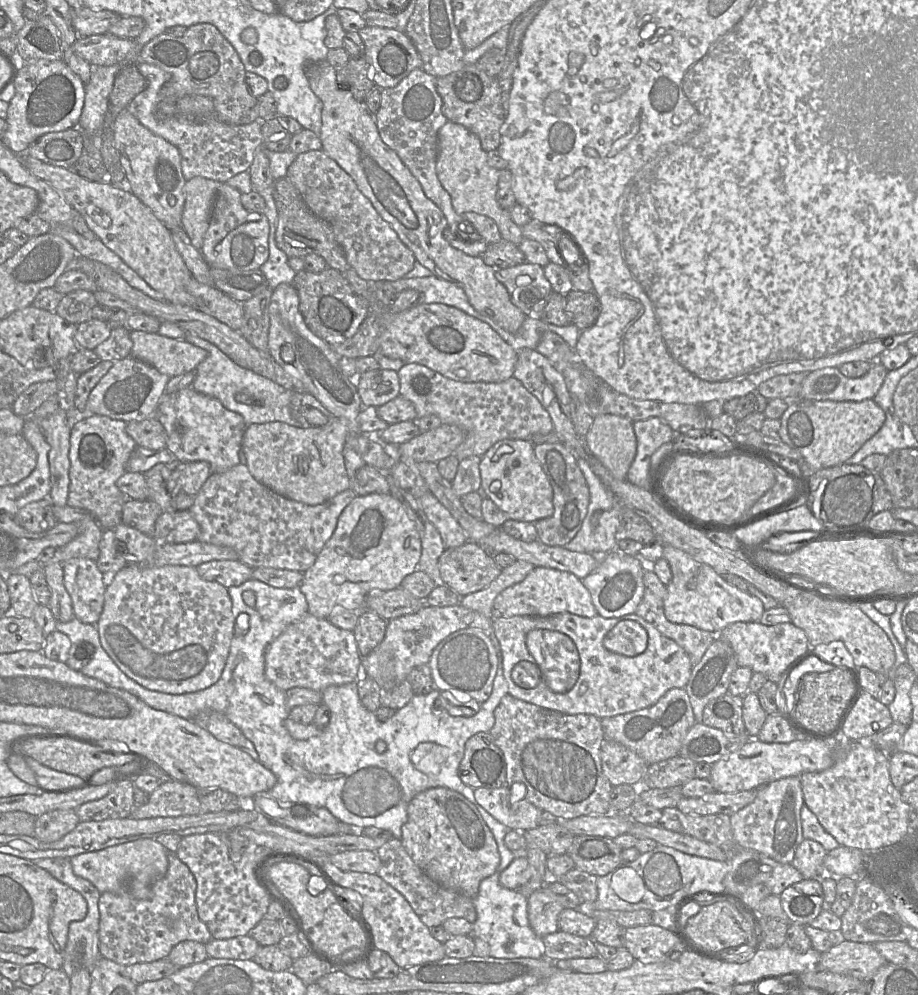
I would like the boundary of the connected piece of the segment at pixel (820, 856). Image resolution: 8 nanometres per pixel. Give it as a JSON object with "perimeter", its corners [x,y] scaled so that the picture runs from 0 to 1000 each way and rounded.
{"perimeter":[[[876,843],[867,854],[863,868],[873,876],[875,883],[894,882],[900,879],[897,877],[900,859],[900,853],[892,846]]]}

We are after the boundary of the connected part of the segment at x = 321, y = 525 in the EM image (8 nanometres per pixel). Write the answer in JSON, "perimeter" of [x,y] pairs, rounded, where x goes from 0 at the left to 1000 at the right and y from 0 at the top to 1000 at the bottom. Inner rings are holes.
{"perimeter":[[[260,465],[245,474],[231,475],[206,513],[218,529],[215,543],[256,553],[260,564],[273,571],[331,576],[343,566],[373,514],[387,499],[381,490],[351,507],[330,507],[300,495],[281,484],[268,466]]]}

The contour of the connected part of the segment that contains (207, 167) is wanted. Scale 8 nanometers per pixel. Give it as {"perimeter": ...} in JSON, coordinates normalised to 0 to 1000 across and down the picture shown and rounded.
{"perimeter":[[[150,62],[148,67],[159,78],[161,85],[157,91],[147,96],[138,111],[166,134],[194,149],[203,182],[211,178],[222,178],[244,184],[272,170],[279,151],[286,147],[283,121],[267,126],[242,123],[236,118],[231,99],[220,95],[197,98],[192,104],[191,115],[173,118],[171,116],[172,93],[178,84],[184,80],[184,73],[158,62]]]}

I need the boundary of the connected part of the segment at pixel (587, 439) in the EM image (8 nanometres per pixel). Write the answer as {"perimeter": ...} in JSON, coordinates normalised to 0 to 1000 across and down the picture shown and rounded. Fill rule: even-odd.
{"perimeter":[[[668,416],[651,417],[647,419],[635,442],[642,453],[670,480],[682,482],[693,457],[693,438],[688,423]]]}

